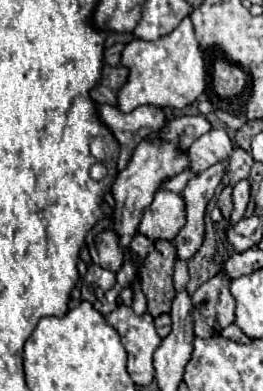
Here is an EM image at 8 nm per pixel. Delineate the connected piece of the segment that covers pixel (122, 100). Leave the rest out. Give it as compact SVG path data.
M188 16L174 32L154 42L132 40L122 52L122 66L126 66L130 74L128 82L118 90L116 108L120 112L132 112L142 104L150 104L156 108L170 106L182 110L184 106L192 104L206 88L204 64L202 50L198 46L198 40L194 38L194 28Z

